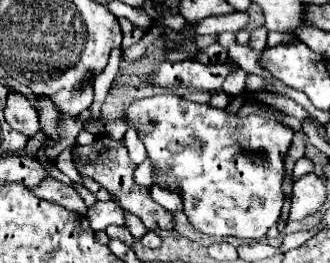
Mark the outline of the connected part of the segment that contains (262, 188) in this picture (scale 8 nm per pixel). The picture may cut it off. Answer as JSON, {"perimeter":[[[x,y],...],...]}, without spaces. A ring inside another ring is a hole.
{"perimeter":[[[174,93],[154,95],[140,99],[128,107],[130,127],[140,129],[140,139],[146,145],[148,157],[156,167],[156,183],[172,191],[178,191],[184,199],[184,213],[188,213],[190,223],[194,223],[202,233],[214,237],[244,237],[260,239],[278,221],[280,209],[284,205],[282,179],[284,179],[284,155],[292,141],[292,129],[280,125],[274,119],[248,115],[236,117],[224,113],[224,109],[214,109],[208,103],[192,103]],[[266,149],[264,157],[246,155],[244,151]]]}

